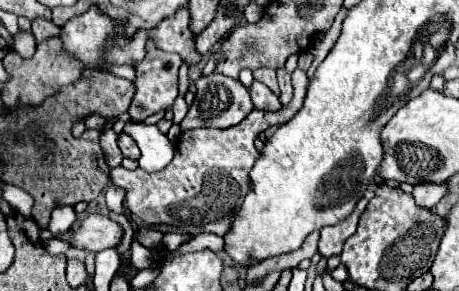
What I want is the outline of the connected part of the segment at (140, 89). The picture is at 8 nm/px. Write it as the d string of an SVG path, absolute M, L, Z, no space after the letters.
M147 41L147 55L141 63L135 65L135 97L129 105L129 115L131 121L145 121L147 117L155 115L161 109L171 109L173 101L177 99L177 71L181 67L181 57L163 53L161 49L155 47L153 41Z

